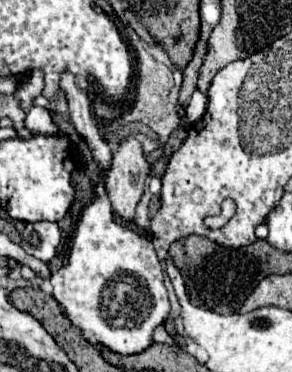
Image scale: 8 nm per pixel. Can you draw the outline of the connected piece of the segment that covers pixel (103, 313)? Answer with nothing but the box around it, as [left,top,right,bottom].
[51,187,171,355]

